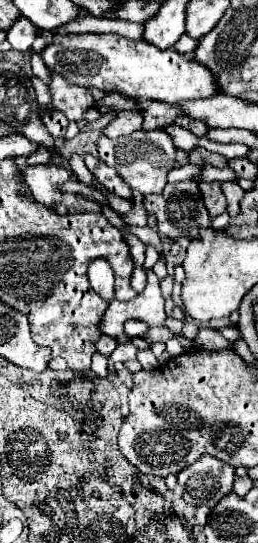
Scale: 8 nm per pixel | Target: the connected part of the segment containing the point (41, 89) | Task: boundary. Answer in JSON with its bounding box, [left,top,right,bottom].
[31,77,51,107]

